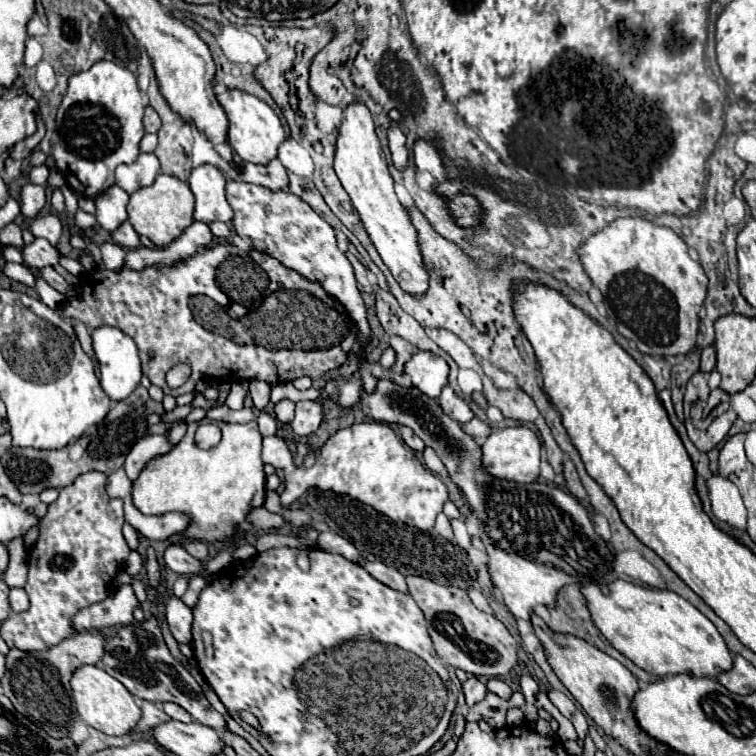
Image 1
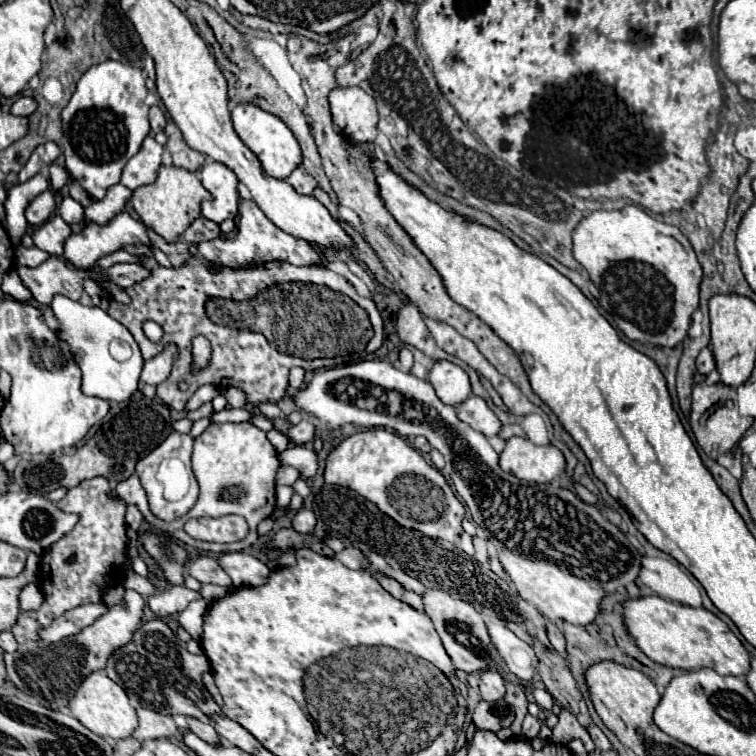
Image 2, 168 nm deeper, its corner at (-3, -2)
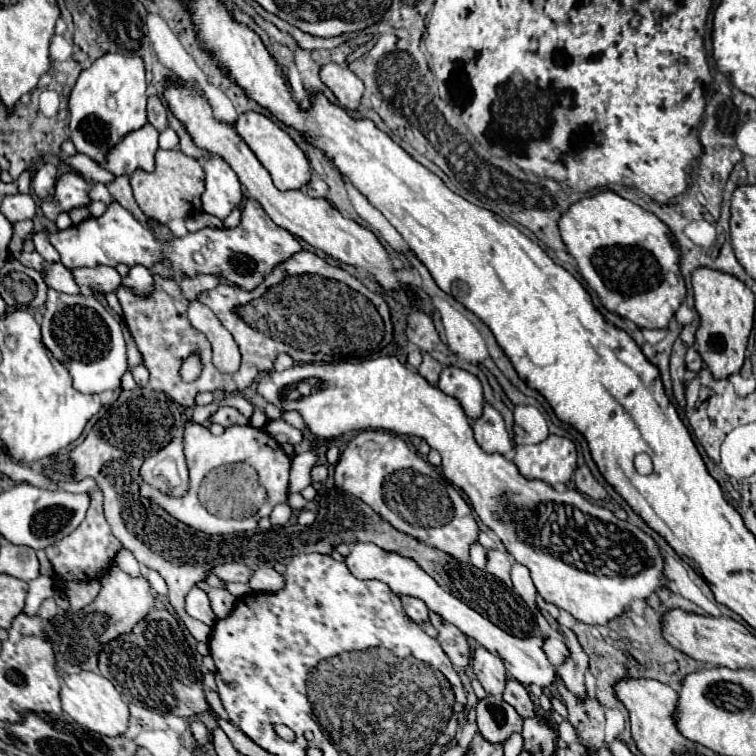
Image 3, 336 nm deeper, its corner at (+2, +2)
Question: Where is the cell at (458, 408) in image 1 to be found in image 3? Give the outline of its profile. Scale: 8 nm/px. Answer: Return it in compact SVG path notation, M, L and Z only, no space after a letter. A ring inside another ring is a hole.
M485 404L483 414L477 420L471 420L471 428L477 444L481 444L485 452L497 452L503 456L511 454L511 438L505 430L505 422L501 422L501 414L493 406Z

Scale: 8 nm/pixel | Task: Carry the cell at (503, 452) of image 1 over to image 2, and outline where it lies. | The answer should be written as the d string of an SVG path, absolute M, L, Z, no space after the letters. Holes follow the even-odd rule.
M514 436L506 442L504 452L500 454L500 466L516 478L546 484L566 470L566 460L552 444L536 446L526 438Z

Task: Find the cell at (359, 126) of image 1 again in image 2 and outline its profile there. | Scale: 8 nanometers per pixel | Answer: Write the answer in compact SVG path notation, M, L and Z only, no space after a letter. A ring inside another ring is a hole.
M338 86L330 92L328 100L334 124L344 136L358 144L374 142L378 112L370 94L362 92L358 86Z

